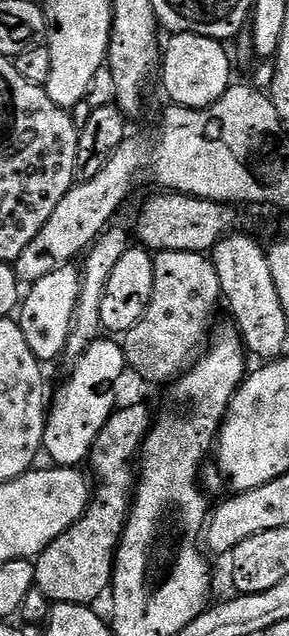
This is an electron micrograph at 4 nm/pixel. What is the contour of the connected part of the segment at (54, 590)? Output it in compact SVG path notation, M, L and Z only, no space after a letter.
M126 405L115 408L110 418L104 423L100 435L96 435L96 443L90 449L88 465L94 468L93 480L96 484L92 489L90 506L85 515L80 518L64 535L57 537L43 553L38 554L34 561L36 571L35 586L52 603L76 603L90 605L102 592L111 588L114 579L114 563L118 556L118 544L122 542L122 532L126 529L126 521L130 517L130 506L134 499L136 488L136 466L140 461L142 443L150 432L152 416L146 405Z

